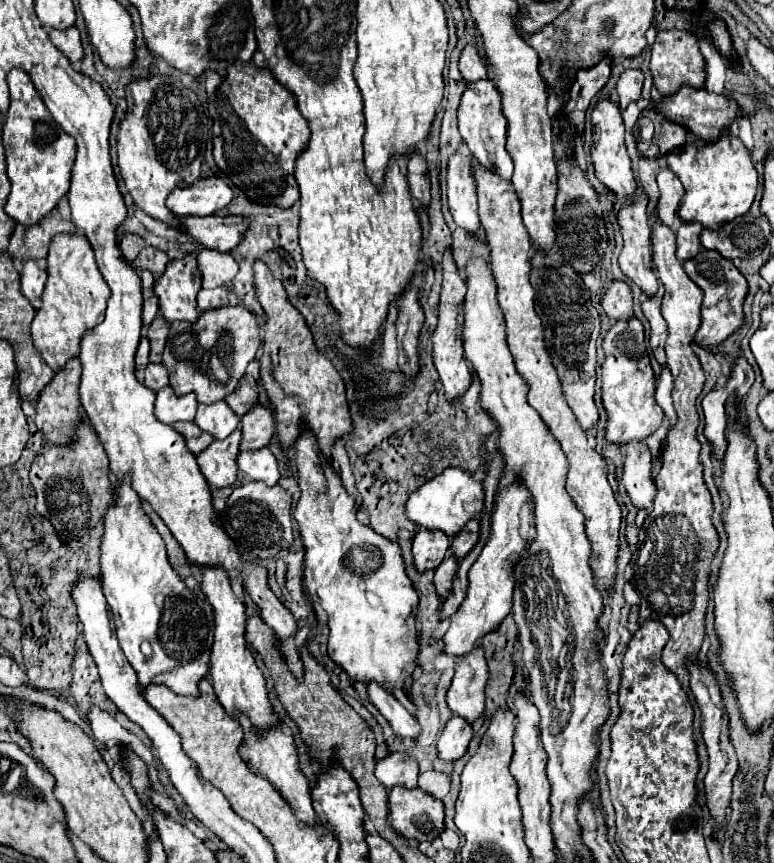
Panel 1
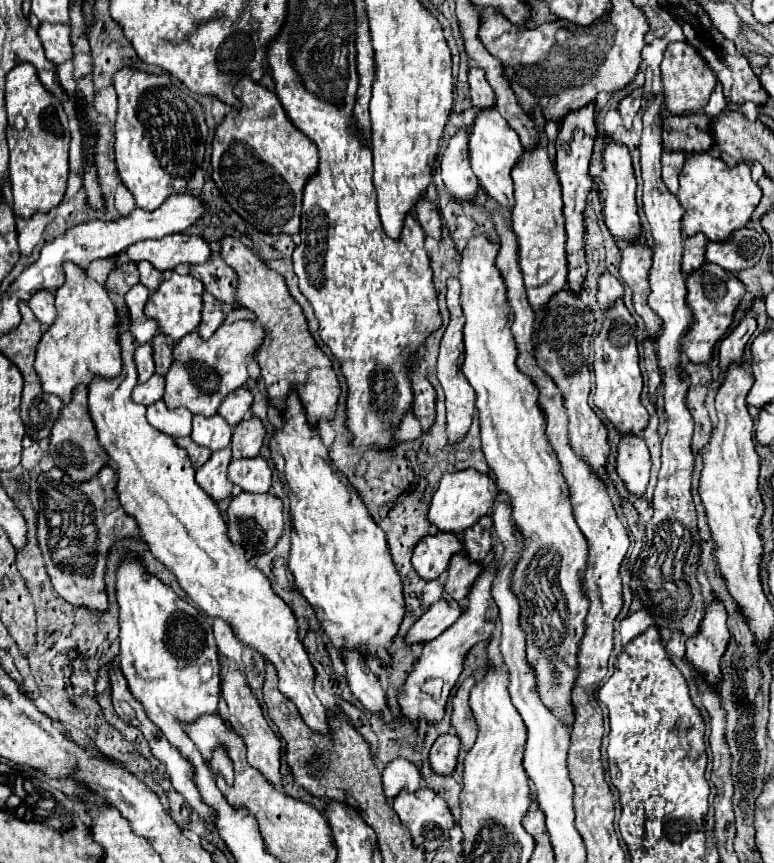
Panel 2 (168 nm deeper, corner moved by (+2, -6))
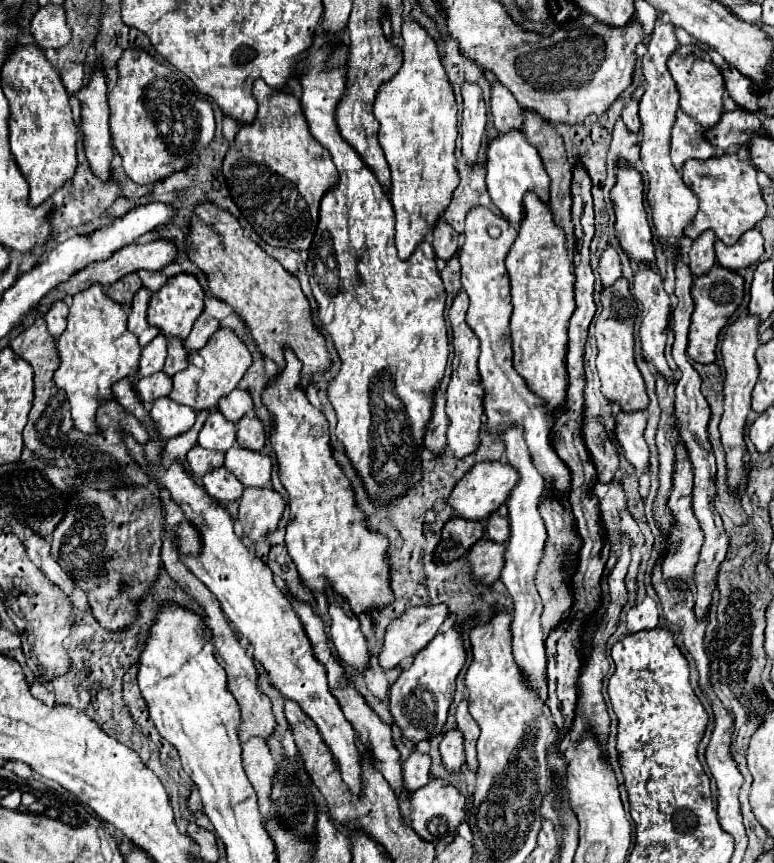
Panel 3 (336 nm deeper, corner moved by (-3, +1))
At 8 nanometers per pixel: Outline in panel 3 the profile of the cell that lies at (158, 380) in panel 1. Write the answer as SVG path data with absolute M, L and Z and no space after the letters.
M157 372L157 374L149 376L149 378L141 378L135 384L135 390L137 390L143 404L151 404L153 400L157 400L161 396L169 396L171 384L173 382L165 372Z

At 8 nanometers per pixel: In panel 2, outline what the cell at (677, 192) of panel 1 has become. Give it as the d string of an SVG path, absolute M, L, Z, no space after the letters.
M664 151L662 155L662 179L674 195L678 193L678 175L684 167L684 161L686 161L684 151Z

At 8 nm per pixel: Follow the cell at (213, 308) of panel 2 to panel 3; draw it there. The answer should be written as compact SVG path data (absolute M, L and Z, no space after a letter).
M203 312L203 314L197 318L191 334L183 340L185 350L193 352L193 350L197 350L197 348L203 348L215 330L219 330L219 322L217 322L215 318L211 318L209 314Z

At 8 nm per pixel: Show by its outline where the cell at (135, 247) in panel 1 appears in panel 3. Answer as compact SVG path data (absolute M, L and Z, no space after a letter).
M131 272L129 276L117 280L117 284L111 284L109 288L105 288L107 296L119 304L131 304L133 294L141 288L141 278L137 276L137 272Z

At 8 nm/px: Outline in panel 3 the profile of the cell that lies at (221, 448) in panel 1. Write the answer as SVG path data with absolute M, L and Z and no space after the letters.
M223 466L209 472L209 476L203 476L203 488L221 504L237 500L243 492L243 484Z

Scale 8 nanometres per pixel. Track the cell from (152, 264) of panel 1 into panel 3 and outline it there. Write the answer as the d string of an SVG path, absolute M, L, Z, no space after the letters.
M141 270L141 272L137 272L137 274L141 276L143 286L147 286L151 292L159 290L159 288L161 288L161 286L167 282L165 272L145 272L145 270Z

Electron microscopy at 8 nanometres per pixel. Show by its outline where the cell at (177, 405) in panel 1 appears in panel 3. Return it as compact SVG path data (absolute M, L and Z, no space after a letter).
M157 398L151 406L151 418L157 422L161 440L169 440L187 432L195 424L197 412L189 406L175 404L171 398Z

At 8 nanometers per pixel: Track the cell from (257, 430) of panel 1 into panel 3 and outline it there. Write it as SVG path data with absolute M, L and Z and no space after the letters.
M243 416L237 422L237 444L247 450L261 450L265 444L265 428L257 416Z

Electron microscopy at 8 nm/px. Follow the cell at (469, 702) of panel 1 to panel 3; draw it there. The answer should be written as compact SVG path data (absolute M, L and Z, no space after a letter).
M463 698L463 702L459 702L457 706L457 728L463 732L465 736L465 754L467 754L467 766L471 768L471 772L475 772L477 768L477 758L475 758L475 742L479 738L479 726L477 722L471 718L471 714L467 712L467 704L469 700Z

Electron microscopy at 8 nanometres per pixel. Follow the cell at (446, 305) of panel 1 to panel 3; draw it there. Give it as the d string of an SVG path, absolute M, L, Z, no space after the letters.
M459 290L449 310L449 322L453 328L453 362L451 362L451 382L447 388L447 416L449 416L447 446L457 458L463 458L477 450L481 416L483 416L483 404L481 404L483 388L479 384L479 370L477 370L479 340L465 322L467 308L469 308L469 298L463 290Z

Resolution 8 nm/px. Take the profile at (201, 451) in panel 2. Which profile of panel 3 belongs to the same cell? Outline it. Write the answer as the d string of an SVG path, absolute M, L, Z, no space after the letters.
M195 444L187 454L187 464L189 464L189 470L193 472L193 476L201 478L211 468L221 466L223 456L225 456L223 452L209 452L207 448L201 448L199 444Z

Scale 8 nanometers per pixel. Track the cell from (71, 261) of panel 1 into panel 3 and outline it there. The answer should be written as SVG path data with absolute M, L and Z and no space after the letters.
M97 284L77 292L69 306L67 328L57 338L57 354L59 368L53 376L53 382L57 388L65 390L69 398L75 428L85 434L95 434L95 412L99 400L111 400L111 384L125 376L133 380L139 366L141 346L137 336L133 336L127 328L127 314L123 312L121 304L107 300L105 290Z

